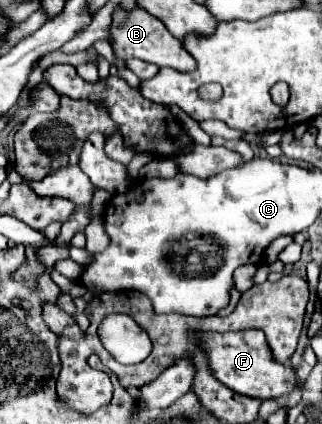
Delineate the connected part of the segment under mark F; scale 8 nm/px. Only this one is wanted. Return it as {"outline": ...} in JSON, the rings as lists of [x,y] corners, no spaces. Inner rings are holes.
{"outline":[[[251,329],[239,333],[203,333],[197,337],[209,355],[215,377],[233,391],[239,391],[241,395],[251,395],[255,399],[273,399],[297,389],[295,369],[273,359],[263,331]]]}

